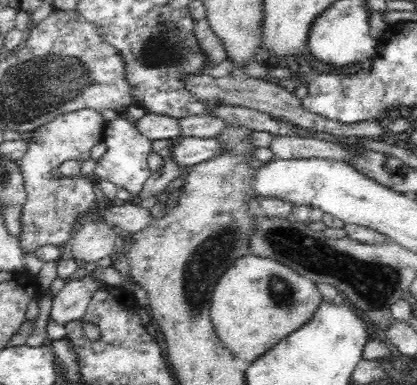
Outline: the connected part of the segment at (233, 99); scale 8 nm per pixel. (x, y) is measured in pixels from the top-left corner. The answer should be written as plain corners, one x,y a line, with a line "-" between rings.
192,75
184,77
184,86
194,94
200,97
200,100
220,101
224,105
236,105
261,111
262,113
272,115
276,119
283,119
296,126
306,129
314,129
316,132
326,132
338,137
380,137
380,135
389,135
386,129
382,129
379,123
375,121
360,121
356,124
341,124
339,121
329,120
327,117
320,117
320,114
312,113
302,106
300,99
296,98
292,92
288,92
282,85
275,80
265,78
253,78
247,75
225,76
214,78
208,75

